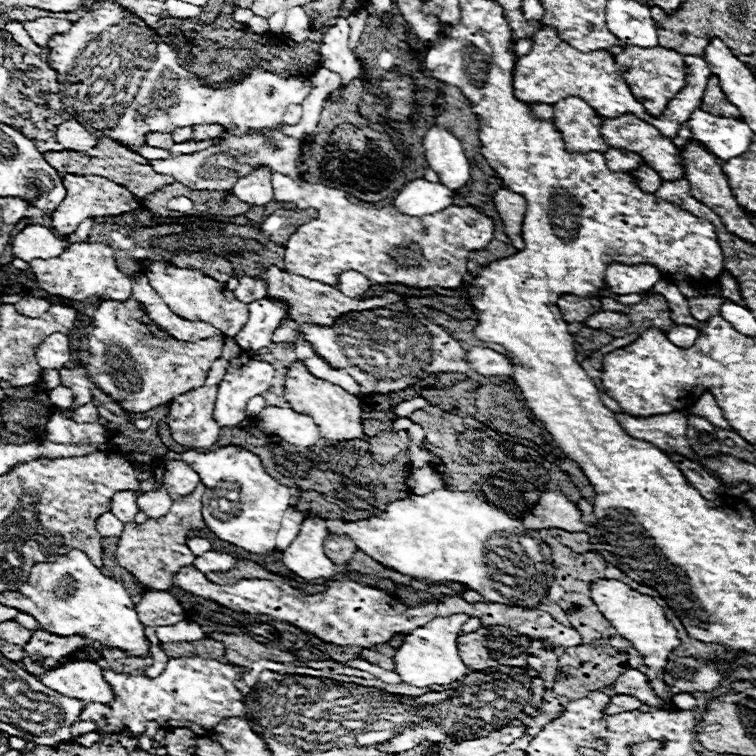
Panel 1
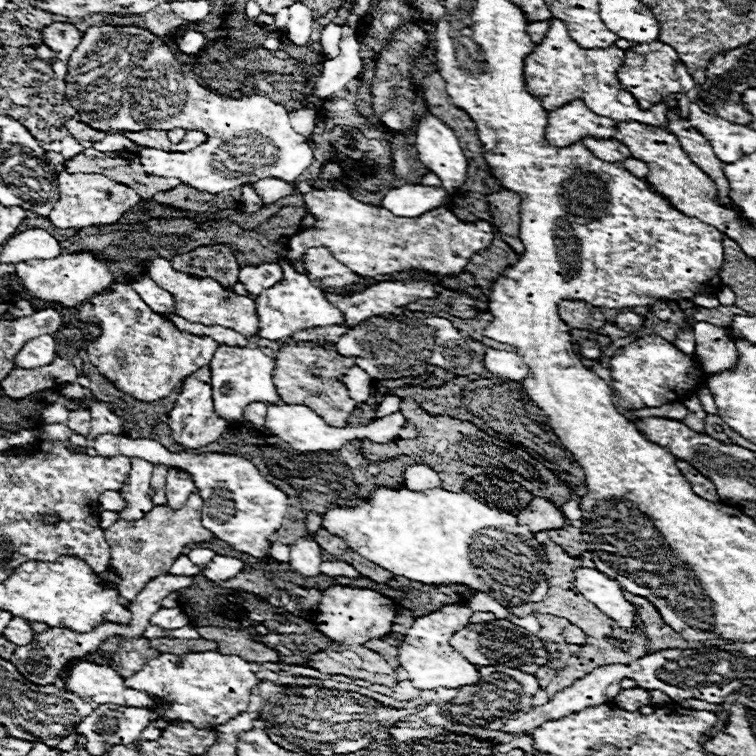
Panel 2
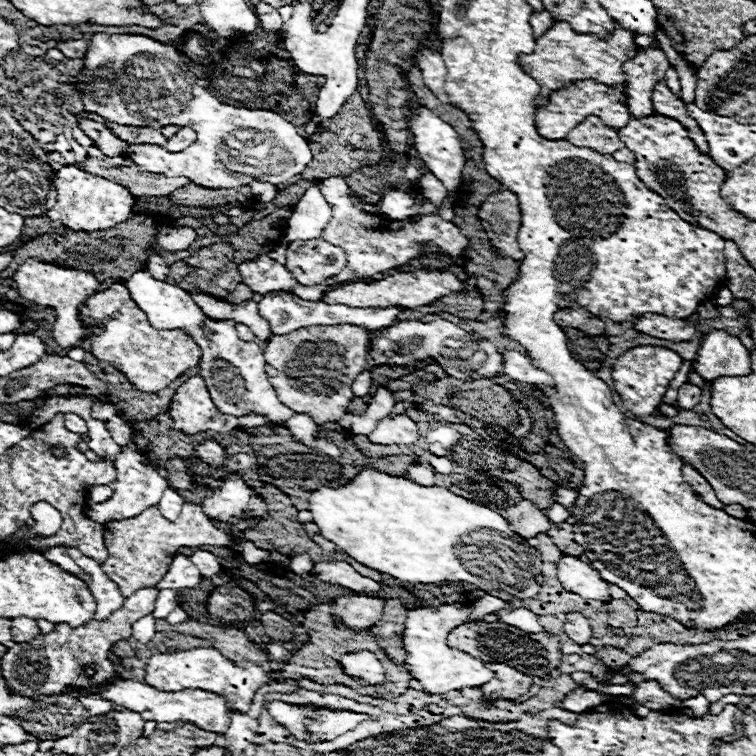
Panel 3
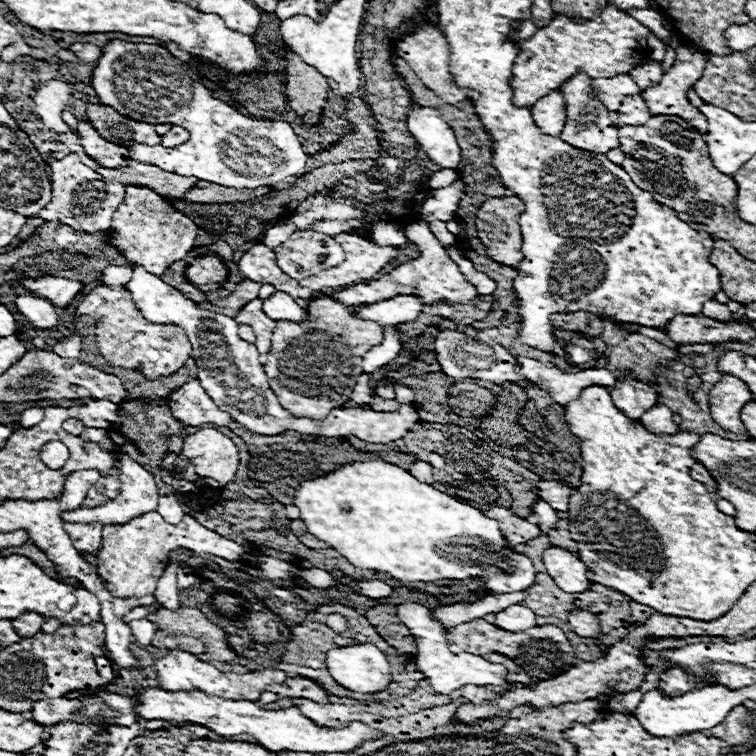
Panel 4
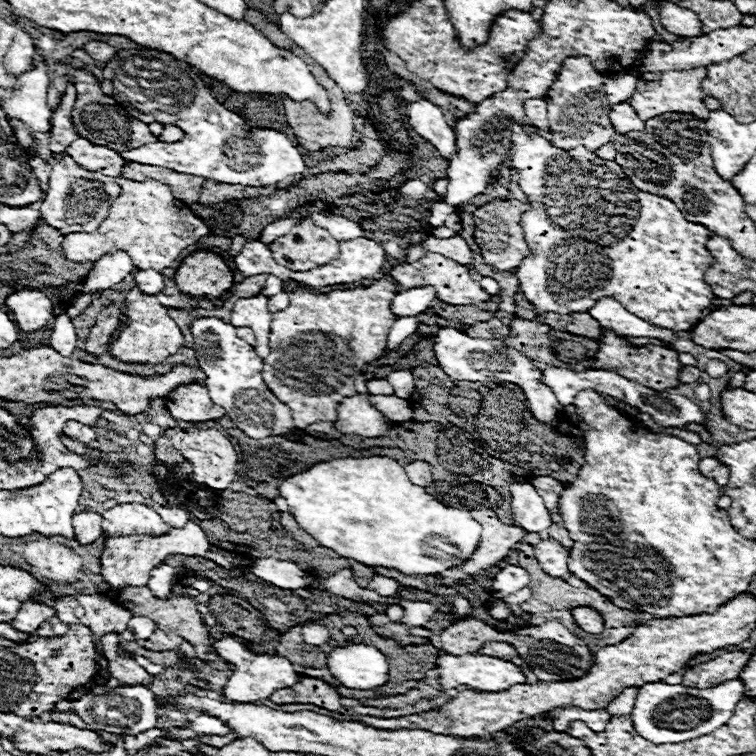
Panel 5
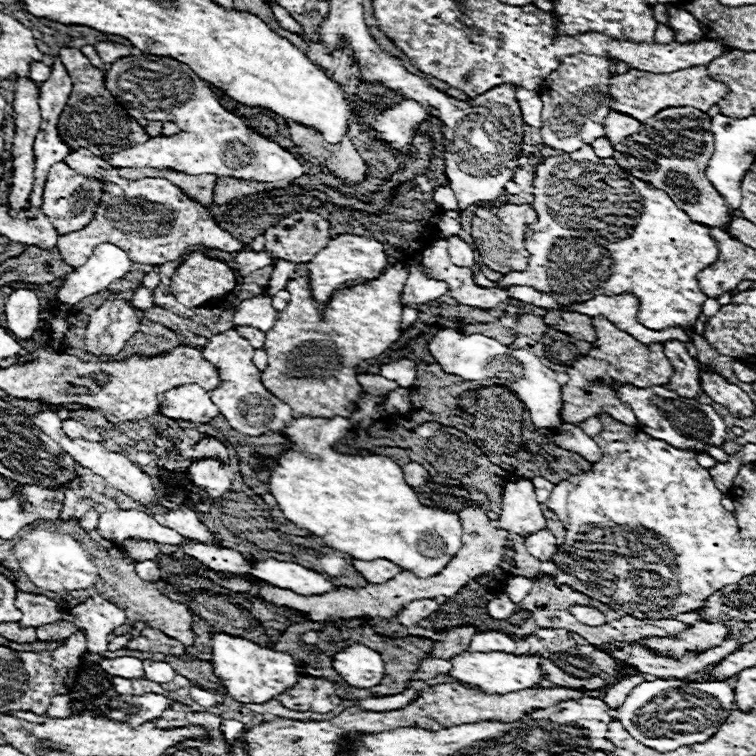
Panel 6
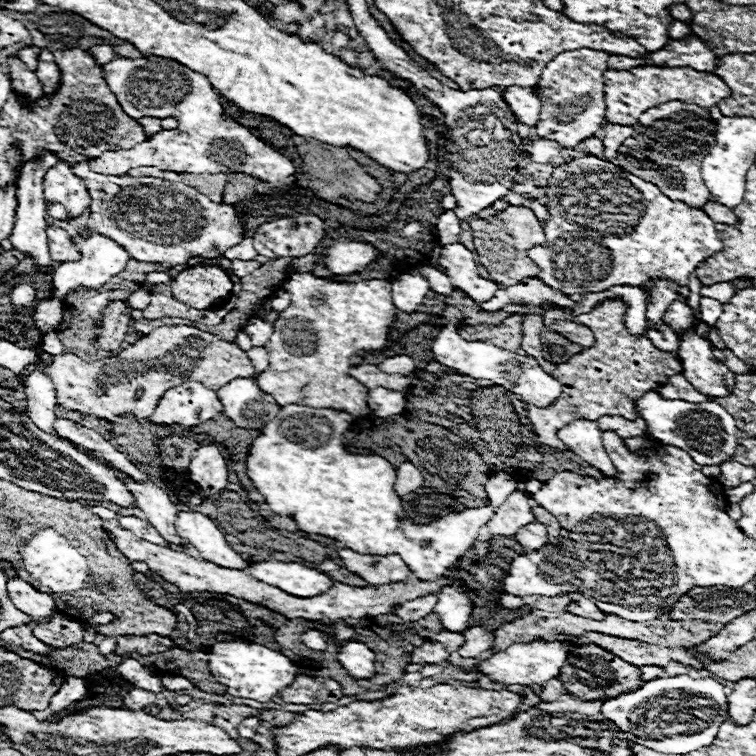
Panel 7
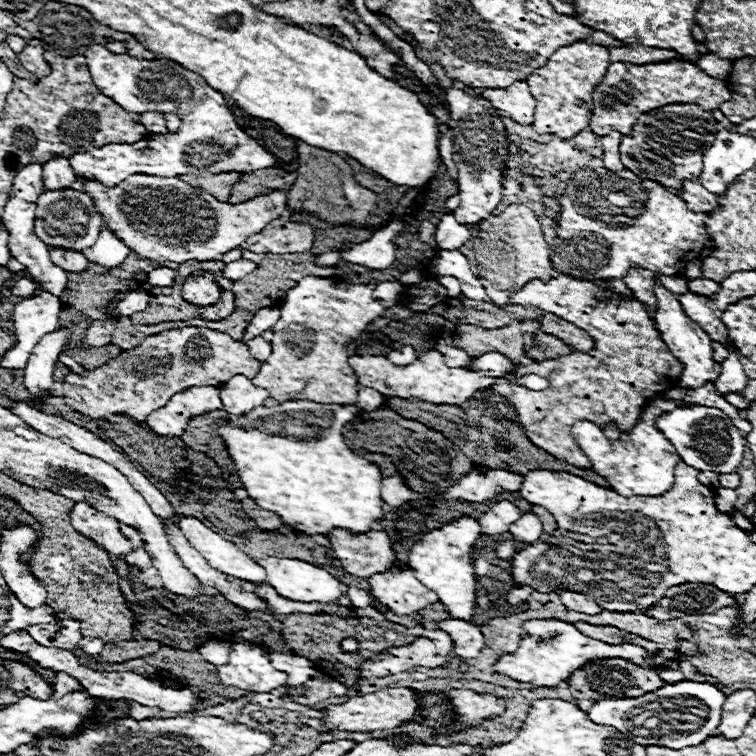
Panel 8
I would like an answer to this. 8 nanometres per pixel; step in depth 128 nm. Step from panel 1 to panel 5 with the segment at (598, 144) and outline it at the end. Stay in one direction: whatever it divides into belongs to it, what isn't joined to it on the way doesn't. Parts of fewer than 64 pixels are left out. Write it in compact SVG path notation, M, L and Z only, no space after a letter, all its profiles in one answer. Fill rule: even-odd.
M616 72L616 74L608 76L604 82L604 92L608 96L610 106L632 98L632 94L636 90L636 82L638 82L638 78L632 72ZM530 98L526 100L526 116L530 124L534 124L542 132L550 132L550 122L548 122L548 110L546 110L546 100L544 98Z

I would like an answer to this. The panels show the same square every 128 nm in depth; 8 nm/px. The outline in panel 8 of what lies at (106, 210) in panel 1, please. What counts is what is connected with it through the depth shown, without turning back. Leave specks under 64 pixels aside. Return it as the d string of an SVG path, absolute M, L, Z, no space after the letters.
M54 158L44 164L44 188L46 190L66 190L76 182L74 170L66 158Z

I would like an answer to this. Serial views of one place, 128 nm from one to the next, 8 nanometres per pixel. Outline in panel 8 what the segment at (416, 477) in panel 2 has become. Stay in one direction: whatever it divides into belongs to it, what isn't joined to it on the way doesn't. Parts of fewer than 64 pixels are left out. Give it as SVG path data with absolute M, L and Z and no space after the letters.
M394 474L390 478L384 478L384 484L382 484L382 500L388 506L402 506L412 496L414 496L414 492L404 484L404 478L400 474Z

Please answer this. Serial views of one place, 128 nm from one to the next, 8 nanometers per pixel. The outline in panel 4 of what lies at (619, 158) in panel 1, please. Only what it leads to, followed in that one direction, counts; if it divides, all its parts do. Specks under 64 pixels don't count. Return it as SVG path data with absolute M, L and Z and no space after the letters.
M580 72L562 84L562 92L566 92L566 128L562 130L560 138L574 144L574 148L606 154L612 148L620 148L618 128L610 122L606 108L602 108L602 104L590 96L590 80L590 76Z

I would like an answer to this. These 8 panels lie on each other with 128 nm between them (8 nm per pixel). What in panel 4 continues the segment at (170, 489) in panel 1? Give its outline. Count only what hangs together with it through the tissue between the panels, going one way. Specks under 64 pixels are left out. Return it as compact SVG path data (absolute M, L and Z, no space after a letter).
M172 494L160 496L160 500L158 500L158 514L160 514L166 522L170 522L170 524L178 524L178 522L182 520L182 516L184 516L180 502L178 502L176 496L172 496Z

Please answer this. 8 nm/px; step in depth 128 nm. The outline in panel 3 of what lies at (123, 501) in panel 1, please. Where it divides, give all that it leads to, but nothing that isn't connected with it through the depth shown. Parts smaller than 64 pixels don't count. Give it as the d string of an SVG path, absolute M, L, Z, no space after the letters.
M94 486L94 488L90 488L90 502L106 502L106 500L110 500L110 496L112 496L112 488L110 486Z

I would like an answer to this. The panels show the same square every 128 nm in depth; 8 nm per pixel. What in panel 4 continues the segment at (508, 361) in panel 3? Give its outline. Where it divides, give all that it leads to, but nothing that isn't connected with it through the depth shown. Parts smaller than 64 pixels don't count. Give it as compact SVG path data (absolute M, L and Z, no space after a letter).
M516 354L516 362L518 362L516 372L522 374L526 380L534 382L540 390L544 390L560 406L578 398L580 390L590 384L602 384L608 388L616 384L616 376L606 368L590 368L590 370L576 370L576 372L566 370L564 372L564 370L550 368L538 360L524 358L518 354Z

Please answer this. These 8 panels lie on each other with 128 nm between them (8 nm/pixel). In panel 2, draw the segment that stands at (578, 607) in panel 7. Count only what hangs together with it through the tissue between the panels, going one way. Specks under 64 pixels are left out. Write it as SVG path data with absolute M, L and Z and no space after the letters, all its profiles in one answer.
M570 624L568 628L564 628L562 636L564 636L564 640L568 644L584 644L586 642L586 634L578 626L574 626L574 624Z

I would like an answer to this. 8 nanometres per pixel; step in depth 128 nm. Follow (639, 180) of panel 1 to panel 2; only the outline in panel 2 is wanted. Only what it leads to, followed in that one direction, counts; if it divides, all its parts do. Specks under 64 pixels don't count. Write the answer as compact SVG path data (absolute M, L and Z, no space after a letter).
M630 158L630 160L624 160L622 164L624 164L626 170L630 170L630 172L632 172L634 176L638 176L640 180L646 180L646 178L648 178L648 168L646 168L646 164L642 164L642 160Z

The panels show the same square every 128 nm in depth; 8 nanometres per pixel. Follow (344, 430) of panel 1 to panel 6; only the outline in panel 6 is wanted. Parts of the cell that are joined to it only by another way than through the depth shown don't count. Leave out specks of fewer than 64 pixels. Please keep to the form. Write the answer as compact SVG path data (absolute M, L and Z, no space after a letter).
M398 262L388 266L382 276L358 284L352 288L340 288L332 294L328 302L316 302L308 278L290 280L286 290L290 292L290 304L278 312L276 324L270 332L266 332L264 350L268 354L268 366L262 372L262 384L274 396L280 396L282 402L290 404L294 418L312 416L312 418L334 418L334 416L350 416L350 408L354 408L354 400L360 396L362 386L356 382L356 366L362 360L376 358L390 350L390 346L400 338L400 318L402 318L402 304L398 304L402 286L408 278L408 266Z

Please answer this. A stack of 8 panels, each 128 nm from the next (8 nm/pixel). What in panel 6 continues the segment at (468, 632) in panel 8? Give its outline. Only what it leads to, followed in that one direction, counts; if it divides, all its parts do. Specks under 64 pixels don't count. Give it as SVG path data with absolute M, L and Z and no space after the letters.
M478 632L478 636L472 638L472 644L468 648L468 652L488 652L488 650L496 650L496 652L508 652L508 654L518 654L516 652L516 642L502 634L502 632Z

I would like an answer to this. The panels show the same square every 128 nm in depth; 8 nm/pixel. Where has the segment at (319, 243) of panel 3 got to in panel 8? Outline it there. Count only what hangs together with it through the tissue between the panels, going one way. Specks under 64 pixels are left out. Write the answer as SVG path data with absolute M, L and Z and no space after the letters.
M276 218L266 228L246 240L242 248L256 254L296 254L306 252L314 246L316 228L306 222L290 222Z

